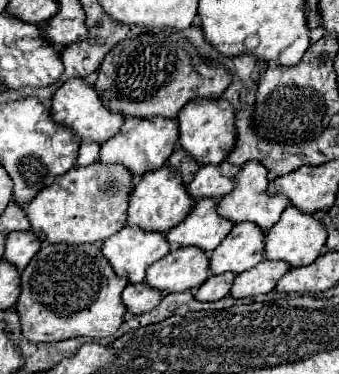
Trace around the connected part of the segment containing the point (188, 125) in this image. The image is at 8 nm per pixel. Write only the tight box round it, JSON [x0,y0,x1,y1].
[179,100,235,164]

